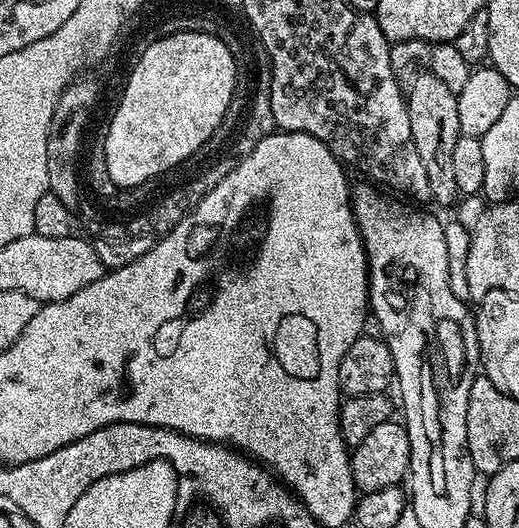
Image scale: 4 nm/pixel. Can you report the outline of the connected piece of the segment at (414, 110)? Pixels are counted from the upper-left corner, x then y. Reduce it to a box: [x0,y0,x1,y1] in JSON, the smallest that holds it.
[407,69,462,204]

